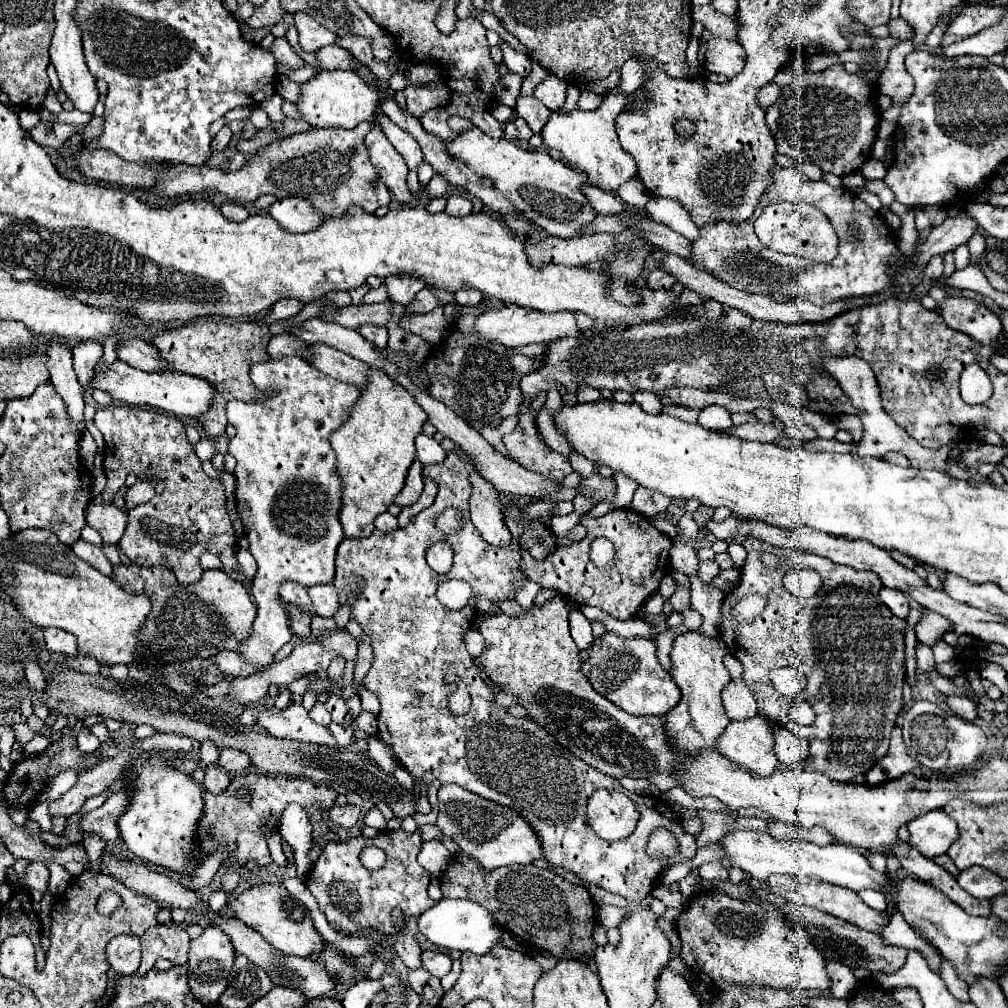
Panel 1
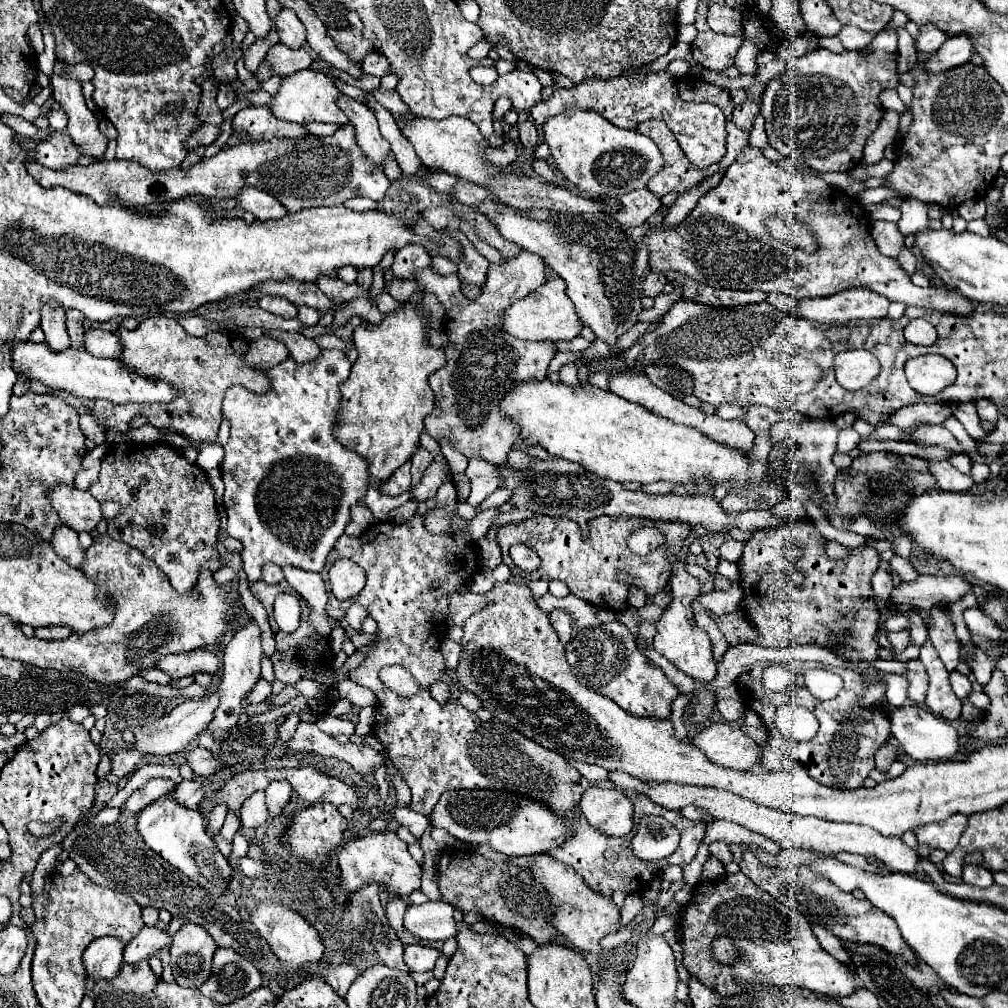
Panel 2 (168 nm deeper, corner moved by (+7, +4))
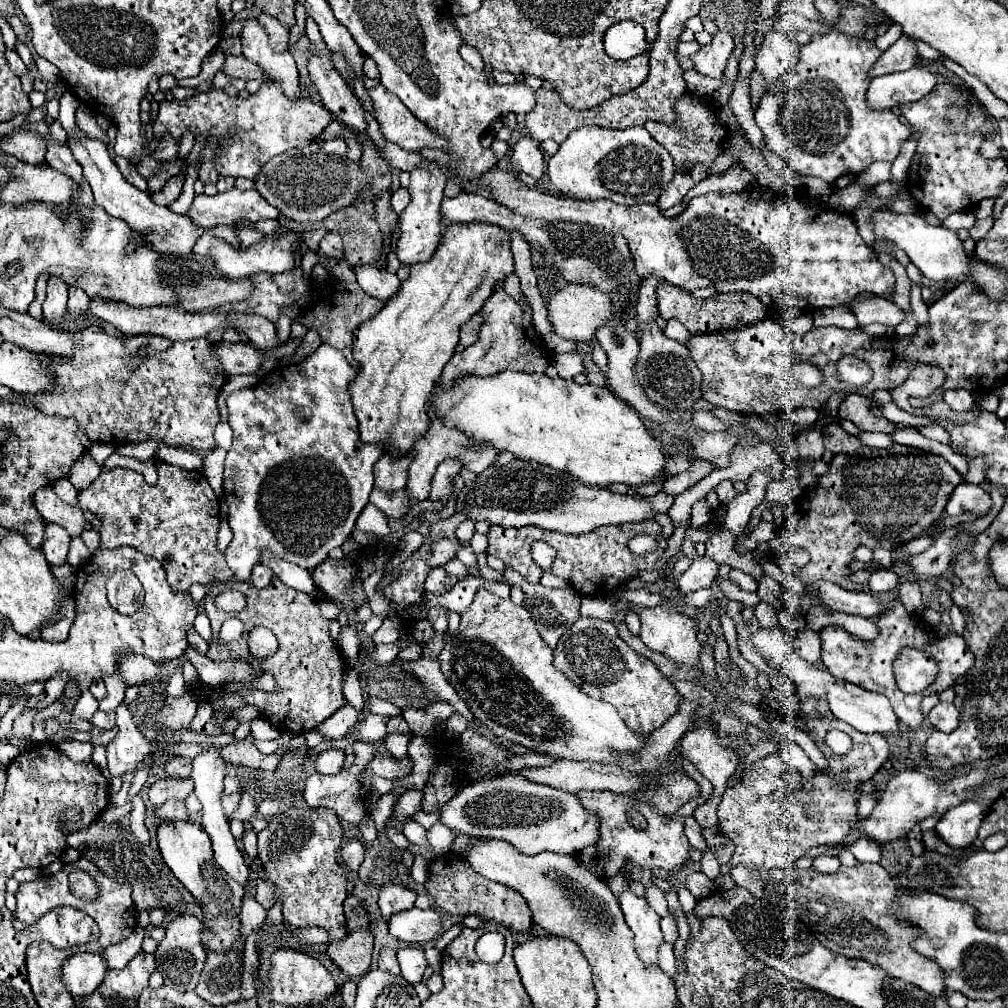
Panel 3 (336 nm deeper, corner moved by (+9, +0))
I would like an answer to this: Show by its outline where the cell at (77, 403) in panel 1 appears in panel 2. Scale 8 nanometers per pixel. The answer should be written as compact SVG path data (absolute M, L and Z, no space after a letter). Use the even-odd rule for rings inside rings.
M47 302L41 308L41 328L45 332L45 342L51 350L67 350L71 346L65 324L65 308L57 302Z

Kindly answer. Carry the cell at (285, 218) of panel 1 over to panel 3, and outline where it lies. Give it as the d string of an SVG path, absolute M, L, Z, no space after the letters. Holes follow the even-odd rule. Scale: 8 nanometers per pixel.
M227 190L227 192L219 192L215 196L195 196L193 206L189 210L191 220L197 226L219 226L219 224L237 224L239 220L247 220L251 224L259 222L259 220L277 220L279 212L257 192L257 190Z

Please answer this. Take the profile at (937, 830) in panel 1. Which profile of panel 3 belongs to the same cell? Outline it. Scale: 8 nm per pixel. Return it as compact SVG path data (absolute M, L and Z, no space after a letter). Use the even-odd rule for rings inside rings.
M965 802L965 806L955 806L953 810L949 810L937 822L935 832L953 850L961 850L977 838L977 830L985 814L987 808L977 806L975 802Z

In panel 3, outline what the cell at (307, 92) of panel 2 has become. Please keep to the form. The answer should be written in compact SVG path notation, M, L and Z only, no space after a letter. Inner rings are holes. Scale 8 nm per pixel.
M265 82L259 92L249 96L247 100L229 96L219 90L195 94L187 100L163 100L159 102L159 114L153 124L153 132L159 140L165 132L171 132L173 138L179 140L185 130L191 130L195 136L205 130L209 132L209 136L221 136L219 144L225 144L229 148L225 156L215 154L217 172L221 176L243 176L255 180L265 162L289 148L307 146L331 122L333 114L311 96L309 84L301 84L299 98L289 100L285 98L285 94L281 94L281 86L277 86L275 82Z

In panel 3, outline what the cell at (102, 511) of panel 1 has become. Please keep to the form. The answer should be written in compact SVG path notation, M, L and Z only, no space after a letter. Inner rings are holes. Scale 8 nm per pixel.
M45 486L37 490L35 494L35 506L45 522L53 522L63 526L71 536L81 536L87 520L83 516L83 510L79 506L71 506L63 502L51 486Z

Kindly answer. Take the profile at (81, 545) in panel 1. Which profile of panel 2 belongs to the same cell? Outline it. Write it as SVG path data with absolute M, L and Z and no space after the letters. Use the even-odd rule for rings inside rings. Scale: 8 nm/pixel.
M61 524L61 526L55 528L53 540L51 540L51 548L53 548L53 552L55 552L59 558L63 558L67 564L71 564L71 566L75 566L75 568L81 566L85 550L83 550L83 546L81 546L81 542L79 542L79 538L77 538L77 532L71 530L71 528L67 528L65 524Z

